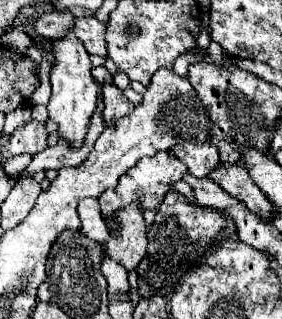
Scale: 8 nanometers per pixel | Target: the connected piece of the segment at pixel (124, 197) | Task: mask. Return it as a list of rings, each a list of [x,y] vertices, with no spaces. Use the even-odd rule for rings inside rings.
[[[159,152],[159,156],[139,160],[139,164],[135,164],[135,168],[131,168],[127,174],[123,174],[119,178],[119,184],[113,190],[105,190],[99,196],[99,206],[101,206],[103,220],[109,224],[111,230],[119,230],[119,224],[117,224],[117,218],[115,216],[129,202],[137,202],[141,212],[145,212],[145,210],[157,210],[159,204],[163,202],[165,194],[171,192],[173,190],[173,184],[177,180],[183,180],[185,174],[187,174],[187,166],[179,158],[175,158],[173,152]]]

